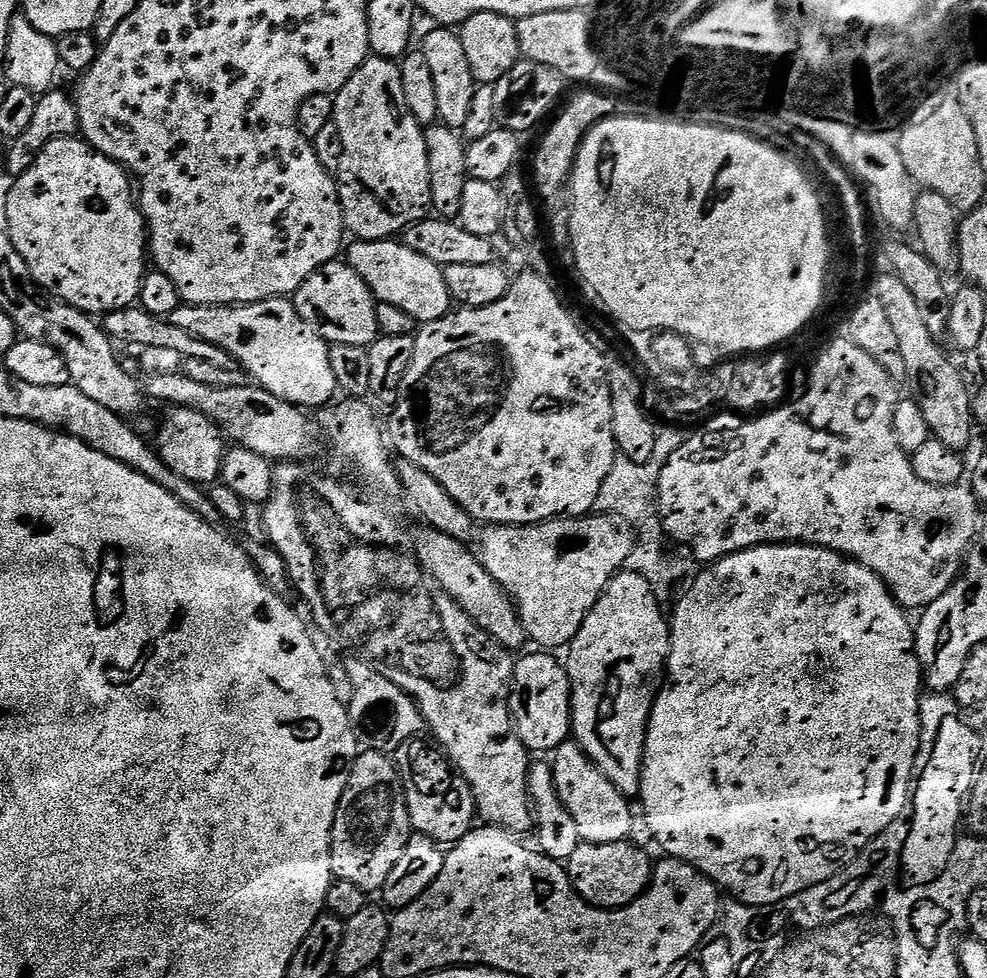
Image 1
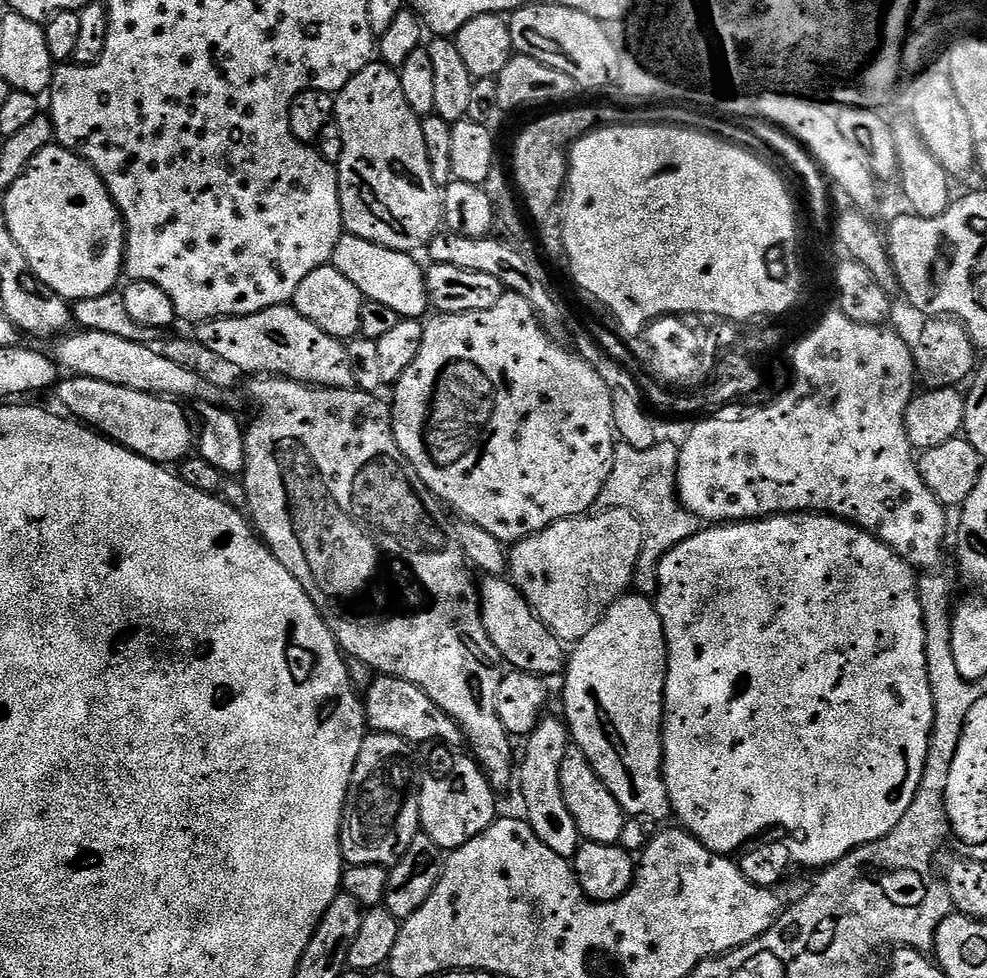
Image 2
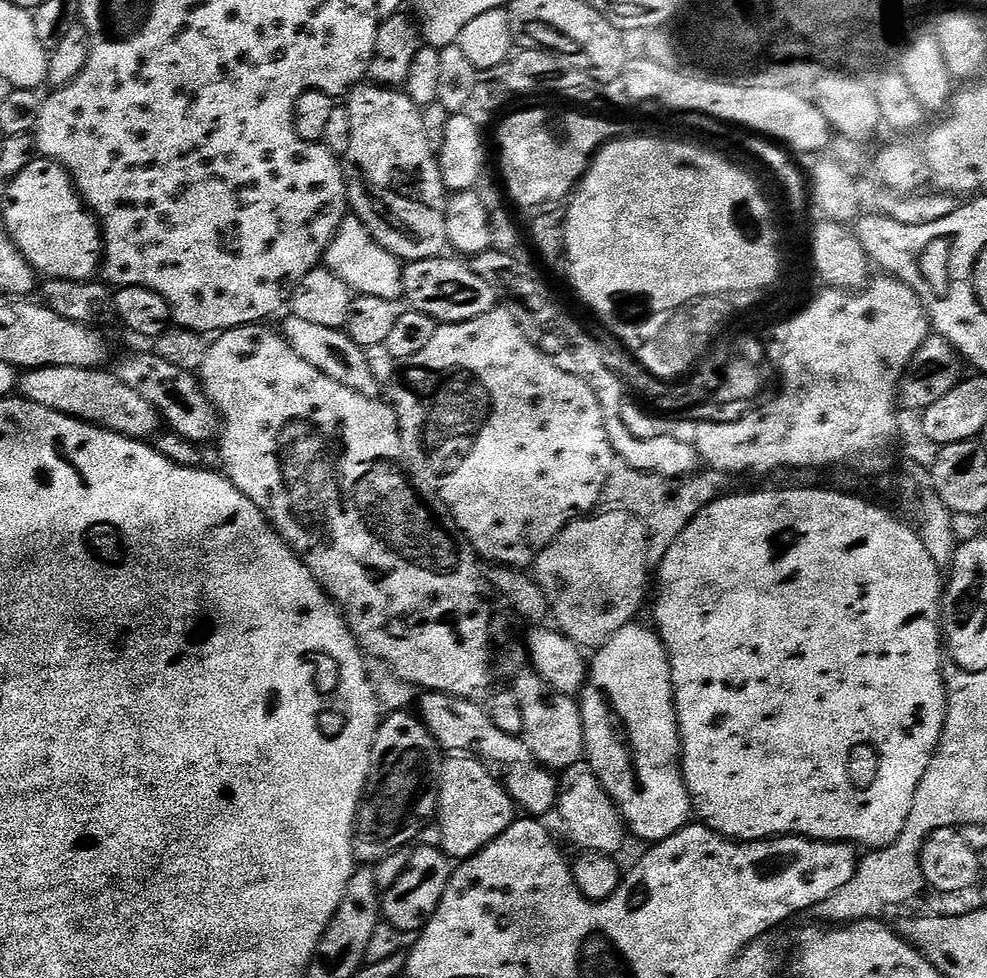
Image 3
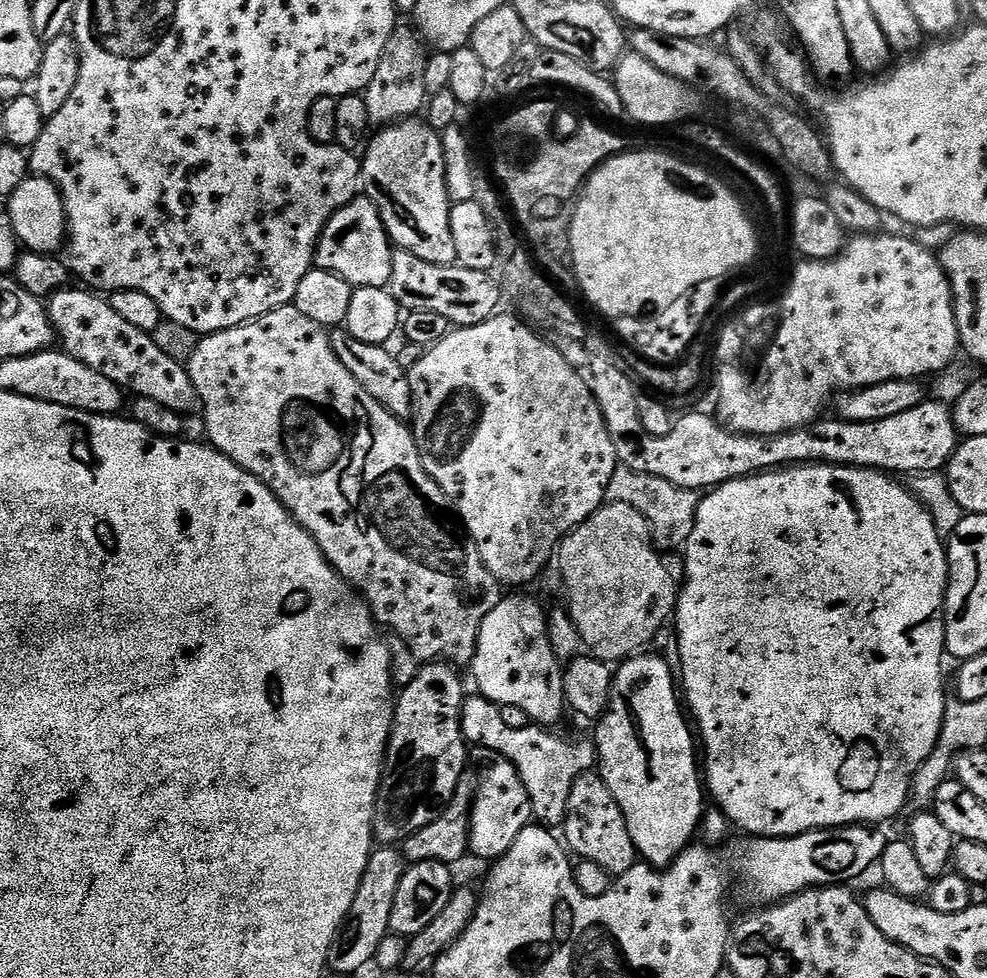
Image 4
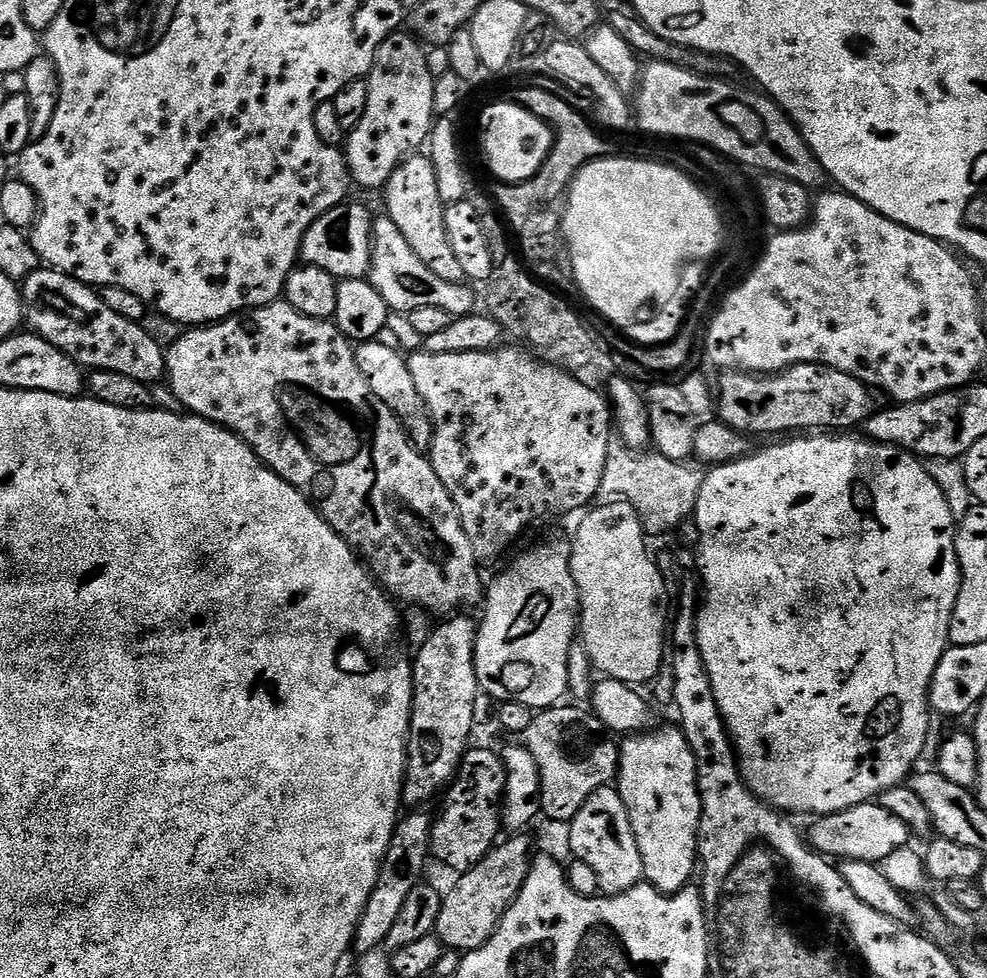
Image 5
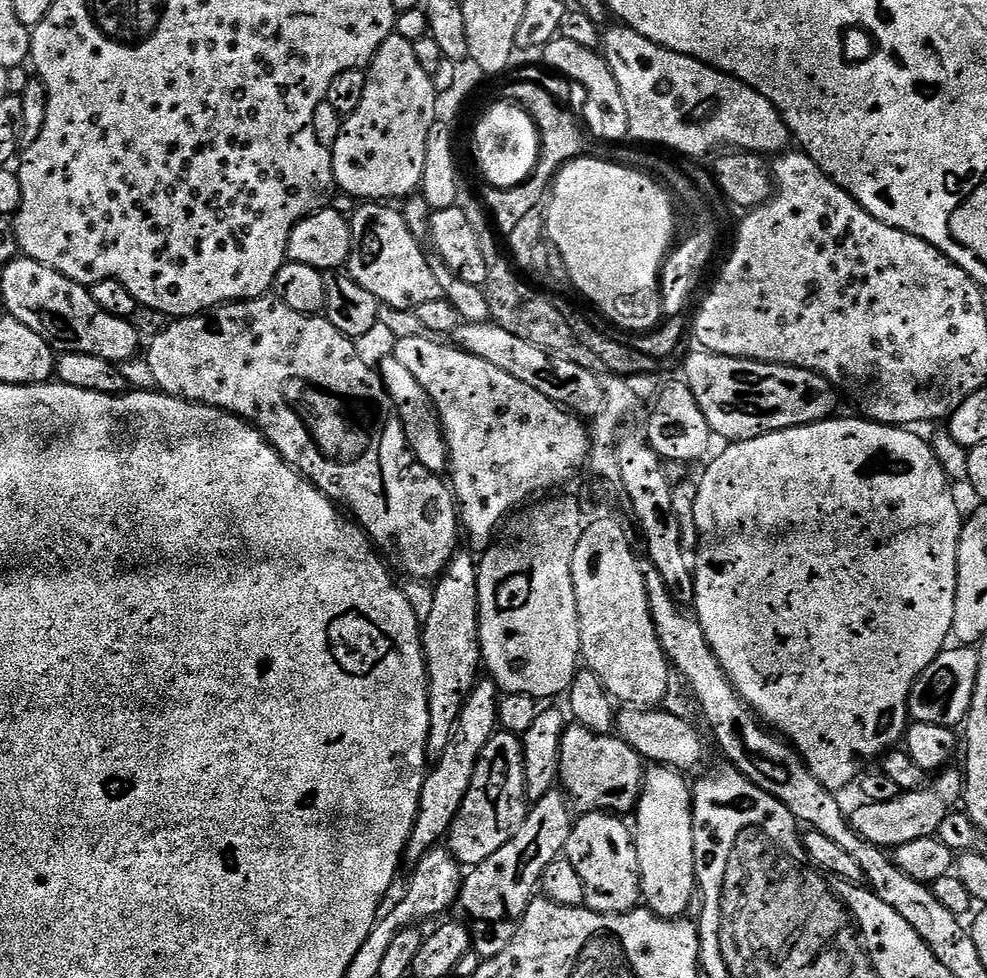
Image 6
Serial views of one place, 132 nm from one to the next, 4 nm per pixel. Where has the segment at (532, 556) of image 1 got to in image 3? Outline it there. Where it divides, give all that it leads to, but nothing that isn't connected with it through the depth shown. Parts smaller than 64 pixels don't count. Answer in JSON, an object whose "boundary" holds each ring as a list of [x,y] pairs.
{"boundary":[[[604,510],[601,516],[597,514],[589,514],[578,520],[571,520],[565,528],[563,528],[554,538],[554,542],[550,542],[550,546],[546,546],[546,550],[542,550],[542,554],[536,559],[534,565],[534,579],[540,584],[542,591],[548,599],[548,606],[551,615],[558,623],[559,631],[563,632],[565,636],[569,636],[575,644],[579,644],[585,650],[599,650],[610,637],[618,634],[618,630],[622,630],[626,625],[633,623],[637,619],[636,616],[640,612],[640,607],[644,604],[644,599],[650,596],[650,588],[648,592],[648,573],[650,567],[648,565],[648,545],[650,537],[648,530],[645,528],[642,521],[630,512],[623,510]]]}

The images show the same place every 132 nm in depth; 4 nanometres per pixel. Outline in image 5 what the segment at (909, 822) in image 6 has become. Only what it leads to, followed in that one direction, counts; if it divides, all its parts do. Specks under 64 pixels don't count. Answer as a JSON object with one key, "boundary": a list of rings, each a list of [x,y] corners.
{"boundary":[[[879,802],[859,804],[850,810],[822,816],[815,823],[808,834],[806,832],[807,843],[819,855],[836,862],[853,860],[879,865],[894,850],[907,848],[910,844],[910,833],[906,824],[900,818],[894,818],[894,814],[887,812]]]}

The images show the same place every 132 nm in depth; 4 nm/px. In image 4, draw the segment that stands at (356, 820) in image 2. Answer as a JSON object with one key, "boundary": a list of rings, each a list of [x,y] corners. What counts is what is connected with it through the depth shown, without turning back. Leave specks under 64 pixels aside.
{"boundary":[[[428,662],[420,666],[417,670],[417,676],[409,685],[401,687],[398,695],[395,697],[394,703],[396,706],[396,713],[392,719],[392,733],[388,739],[388,755],[384,758],[384,774],[380,778],[380,789],[376,795],[376,809],[374,810],[374,822],[372,823],[372,834],[375,843],[380,846],[400,846],[404,841],[418,830],[422,830],[426,826],[430,826],[430,822],[434,822],[441,816],[444,809],[452,803],[452,799],[456,796],[458,790],[458,782],[465,776],[467,764],[470,764],[470,751],[469,745],[464,738],[464,731],[460,725],[460,714],[462,706],[466,699],[466,691],[464,692],[464,684],[460,681],[460,676],[456,672],[457,669],[448,662]]]}

